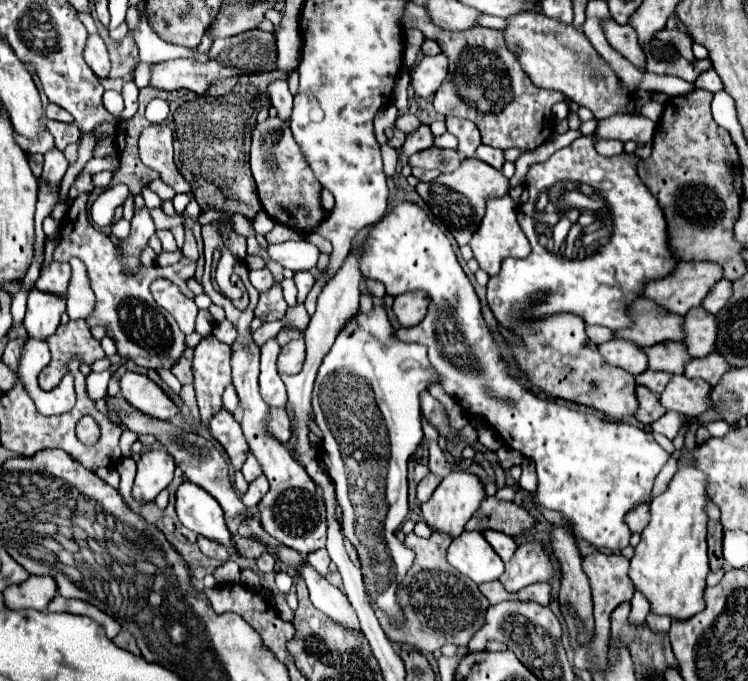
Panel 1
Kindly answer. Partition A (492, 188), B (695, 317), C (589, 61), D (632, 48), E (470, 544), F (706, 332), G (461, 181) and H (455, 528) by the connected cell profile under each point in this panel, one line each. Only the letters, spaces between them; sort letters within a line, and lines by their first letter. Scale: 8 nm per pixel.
A G
B F
C
D
E
H

